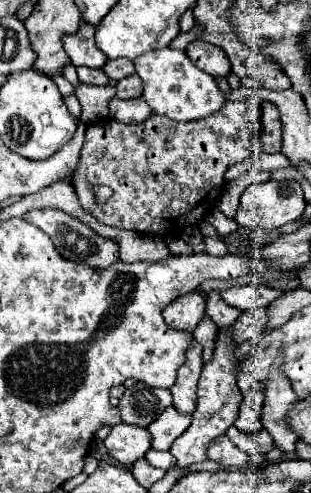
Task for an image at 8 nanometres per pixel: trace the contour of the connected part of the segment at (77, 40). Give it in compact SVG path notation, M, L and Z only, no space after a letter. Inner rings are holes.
M80 24L80 30L68 38L64 38L64 50L70 56L74 66L90 66L102 68L108 62L106 54L94 44L94 26Z

